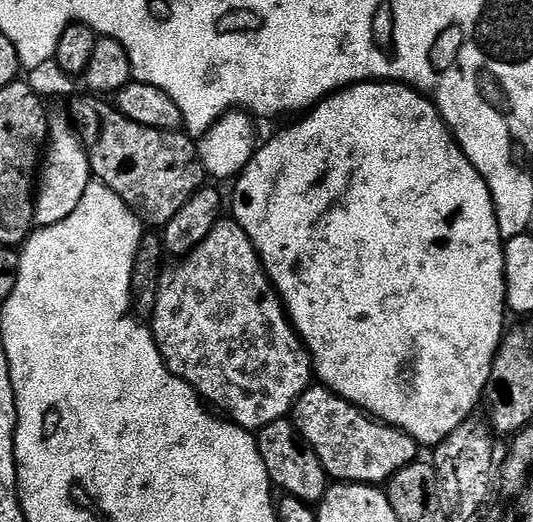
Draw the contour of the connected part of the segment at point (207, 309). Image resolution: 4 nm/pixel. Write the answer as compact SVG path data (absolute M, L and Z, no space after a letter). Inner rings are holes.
M219 219L218 224L212 230L212 234L208 234L208 238L204 238L204 242L200 242L200 246L196 246L194 252L179 259L175 264L178 265L171 272L169 269L162 273L162 280L158 284L156 310L152 317L154 341L160 350L160 354L166 359L168 370L172 370L174 376L179 376L184 382L191 384L207 405L213 406L219 413L225 414L233 423L244 429L257 430L277 420L287 419L294 409L294 403L300 398L300 394L304 394L304 390L311 387L312 361L310 353L306 351L303 345L301 336L294 331L294 325L290 323L290 317L286 314L282 297L274 289L270 279L266 277L266 271L262 268L262 260L258 257L258 251L254 248L254 243L248 238L248 234L234 219Z

